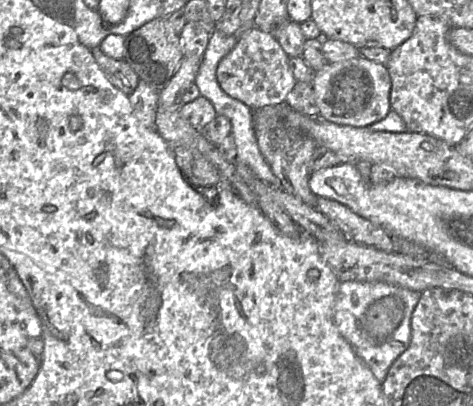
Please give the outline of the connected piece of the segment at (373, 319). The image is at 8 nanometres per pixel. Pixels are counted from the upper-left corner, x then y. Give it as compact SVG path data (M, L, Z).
M341 281L334 304L334 322L342 337L383 383L392 363L410 346L412 314L420 292L385 282Z

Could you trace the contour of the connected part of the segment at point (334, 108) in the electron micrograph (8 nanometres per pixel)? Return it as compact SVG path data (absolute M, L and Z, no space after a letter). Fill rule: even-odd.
M362 56L329 62L314 72L311 86L319 108L318 117L338 125L368 127L384 119L391 110L391 78L386 66Z

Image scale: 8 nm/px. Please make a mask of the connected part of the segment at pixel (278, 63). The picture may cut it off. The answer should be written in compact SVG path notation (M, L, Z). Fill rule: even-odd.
M256 27L243 31L233 49L219 62L217 81L231 98L241 101L252 110L283 103L296 79L289 66L289 56L276 39Z

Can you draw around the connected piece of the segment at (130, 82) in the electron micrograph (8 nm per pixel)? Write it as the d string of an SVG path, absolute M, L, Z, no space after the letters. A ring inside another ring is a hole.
M99 46L91 51L108 80L123 93L131 95L140 80L131 66L124 59L118 60L108 57Z

